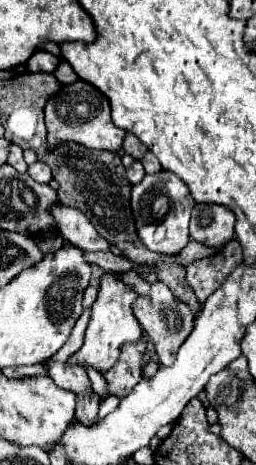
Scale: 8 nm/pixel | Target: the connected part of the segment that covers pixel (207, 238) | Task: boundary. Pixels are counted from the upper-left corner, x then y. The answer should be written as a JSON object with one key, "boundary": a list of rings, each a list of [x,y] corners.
{"boundary":[[[196,204],[190,220],[190,236],[208,246],[220,246],[234,236],[234,212],[218,204]]]}

